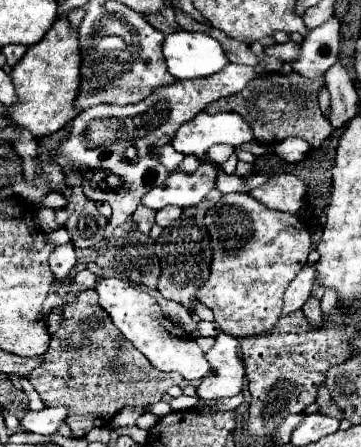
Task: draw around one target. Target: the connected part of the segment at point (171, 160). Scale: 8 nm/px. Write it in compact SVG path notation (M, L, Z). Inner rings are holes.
M168 144L164 150L162 150L162 158L160 158L160 162L164 164L164 166L168 166L168 171L172 172L178 168L180 162L184 159L184 154L174 152L174 148Z

